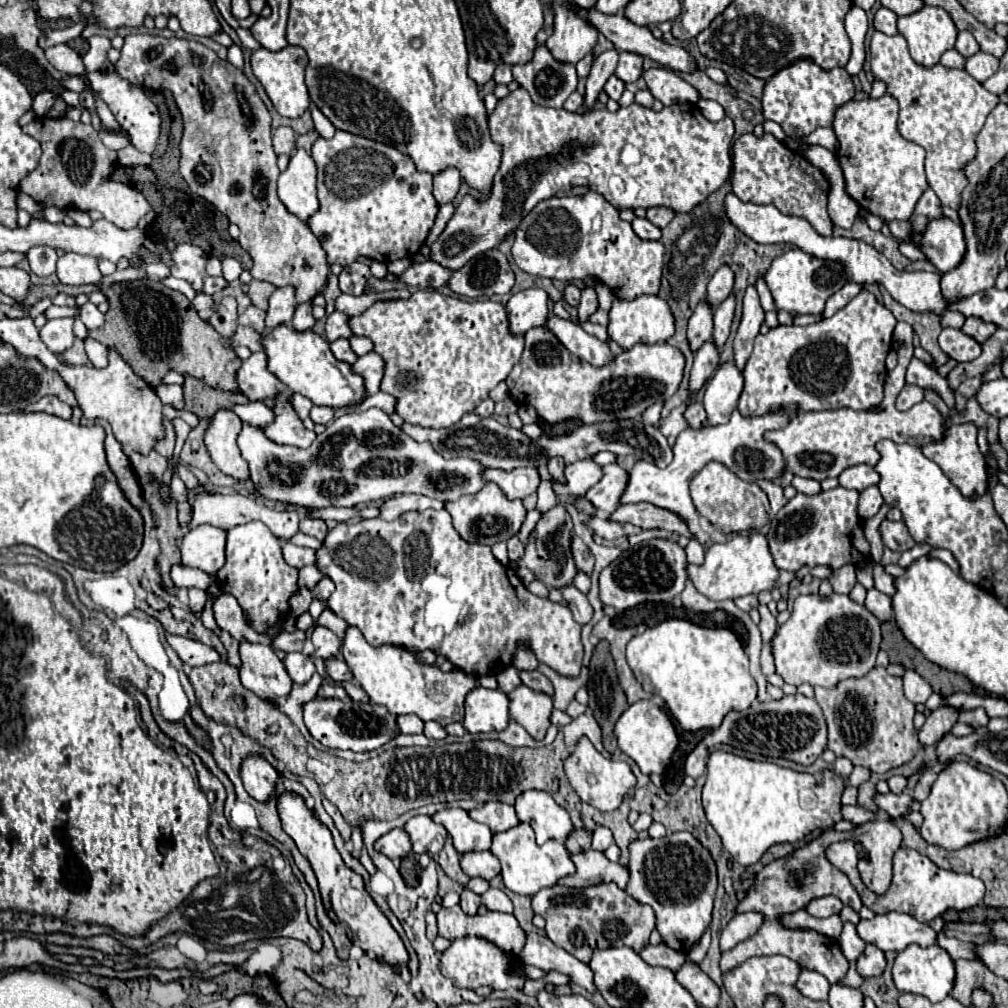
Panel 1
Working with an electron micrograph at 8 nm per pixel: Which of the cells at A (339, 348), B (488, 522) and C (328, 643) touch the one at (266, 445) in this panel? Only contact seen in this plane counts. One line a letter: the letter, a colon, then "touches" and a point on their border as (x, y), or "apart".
A: apart
B: touches (464, 495)
C: apart

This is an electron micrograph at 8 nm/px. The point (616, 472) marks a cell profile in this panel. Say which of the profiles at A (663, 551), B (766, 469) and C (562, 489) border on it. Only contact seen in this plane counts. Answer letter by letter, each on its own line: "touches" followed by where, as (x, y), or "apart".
A: apart
B: touches (624, 488)
C: touches (597, 481)

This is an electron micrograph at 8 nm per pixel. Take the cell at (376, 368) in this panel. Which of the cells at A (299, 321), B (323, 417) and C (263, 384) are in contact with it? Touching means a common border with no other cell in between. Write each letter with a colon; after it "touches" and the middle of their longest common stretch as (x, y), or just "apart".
A: apart
B: apart
C: apart

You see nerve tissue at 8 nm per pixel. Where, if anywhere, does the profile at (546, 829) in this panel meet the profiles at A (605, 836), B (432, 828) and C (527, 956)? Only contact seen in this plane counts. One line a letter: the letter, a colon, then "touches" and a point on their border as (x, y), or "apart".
A: apart
B: apart
C: apart

